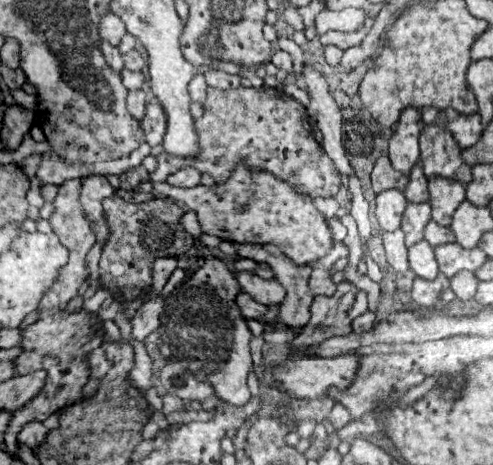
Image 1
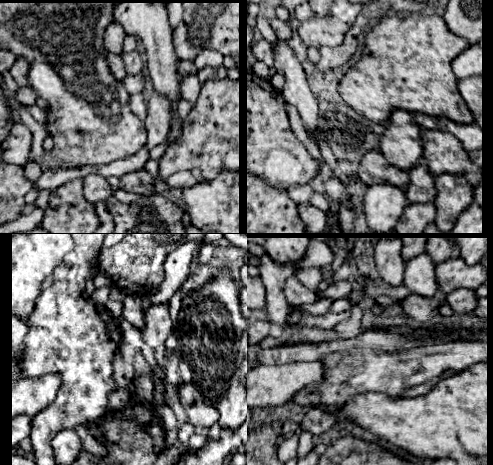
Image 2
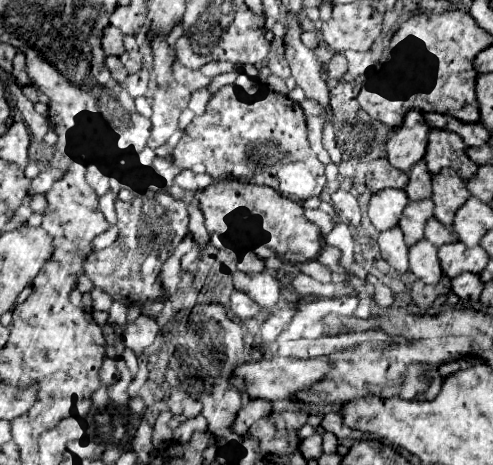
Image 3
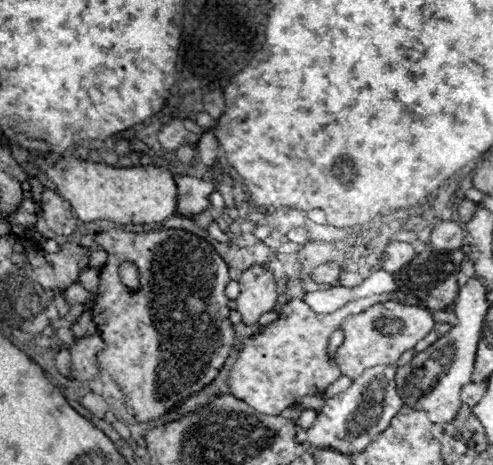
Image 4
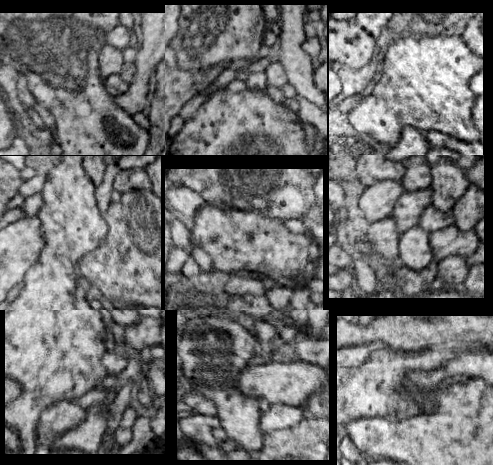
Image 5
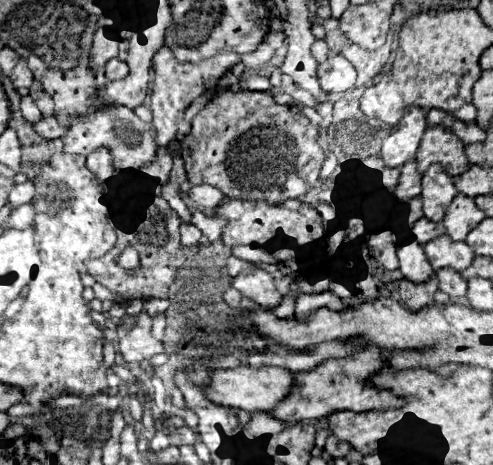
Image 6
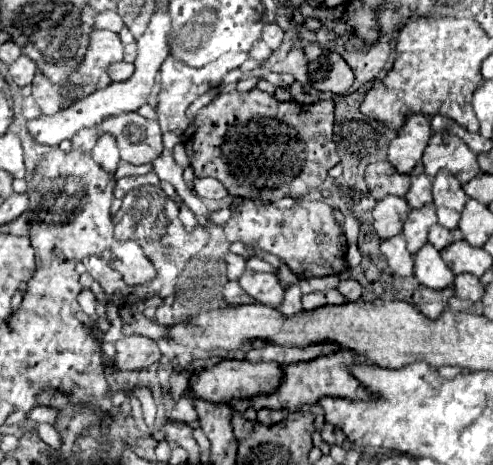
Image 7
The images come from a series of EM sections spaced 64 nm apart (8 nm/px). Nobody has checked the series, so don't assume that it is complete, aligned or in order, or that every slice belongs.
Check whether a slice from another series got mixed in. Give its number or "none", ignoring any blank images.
4

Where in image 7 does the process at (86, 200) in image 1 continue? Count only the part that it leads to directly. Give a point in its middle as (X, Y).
(106, 154)

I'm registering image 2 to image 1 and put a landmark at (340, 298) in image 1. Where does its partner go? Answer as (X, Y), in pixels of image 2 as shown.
(319, 305)

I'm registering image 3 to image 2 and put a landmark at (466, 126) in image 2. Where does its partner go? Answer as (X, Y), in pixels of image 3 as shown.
(471, 121)

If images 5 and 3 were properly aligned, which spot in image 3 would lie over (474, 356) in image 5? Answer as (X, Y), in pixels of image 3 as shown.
(475, 347)

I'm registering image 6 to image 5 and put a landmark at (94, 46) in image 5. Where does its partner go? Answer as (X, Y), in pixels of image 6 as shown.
(92, 28)

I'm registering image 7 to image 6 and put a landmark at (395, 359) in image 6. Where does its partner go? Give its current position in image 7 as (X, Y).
(396, 357)

